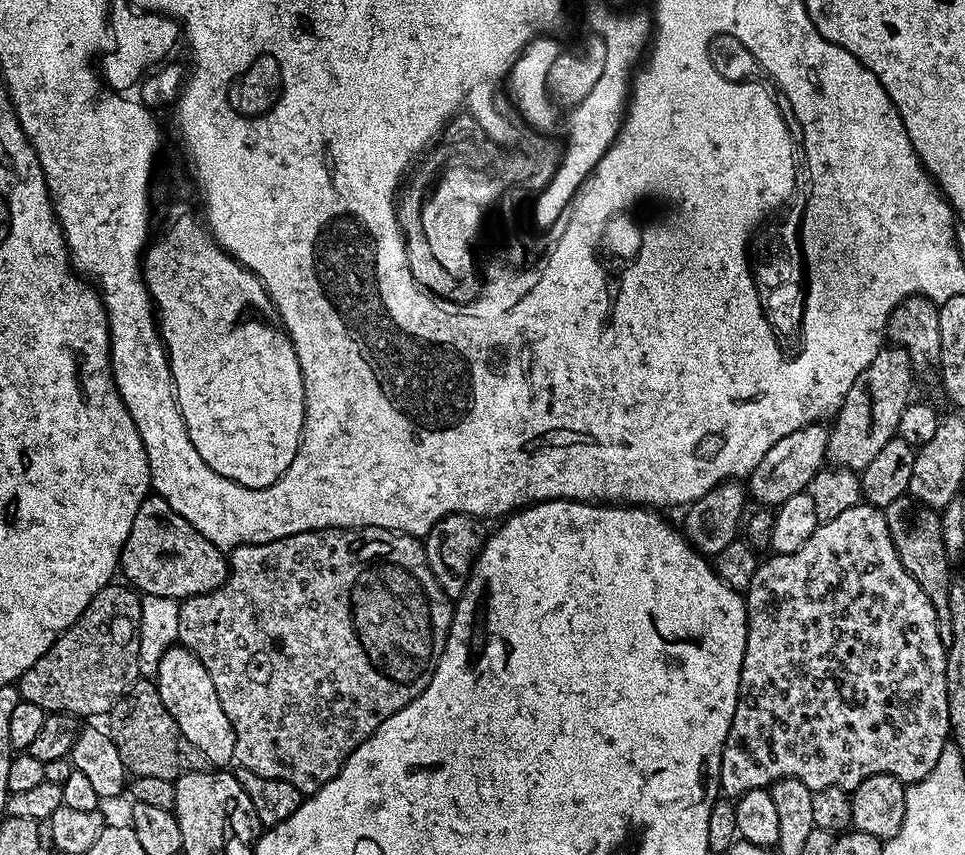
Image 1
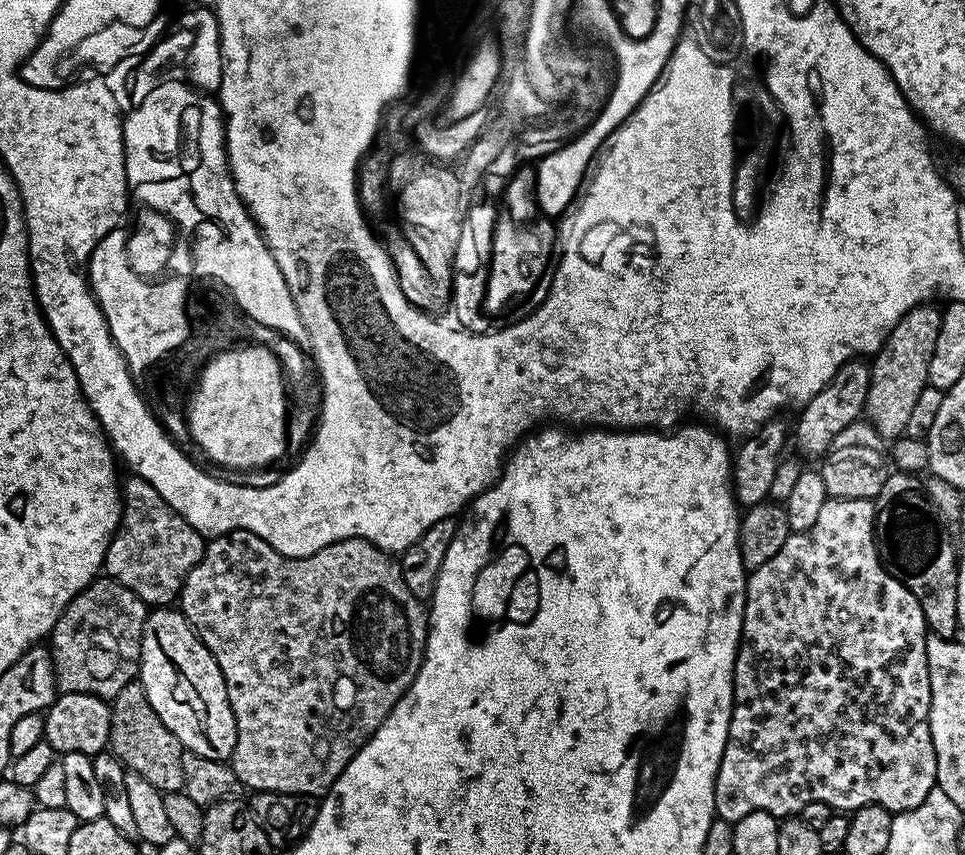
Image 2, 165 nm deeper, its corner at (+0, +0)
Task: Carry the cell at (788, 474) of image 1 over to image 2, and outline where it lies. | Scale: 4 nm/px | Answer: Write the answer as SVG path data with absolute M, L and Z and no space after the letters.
M863 359L850 360L841 366L834 378L830 378L821 392L814 394L814 398L799 409L800 421L794 424L794 440L800 443L806 455L823 457L837 443L836 436L842 435L856 419L861 419L871 373L871 367Z

